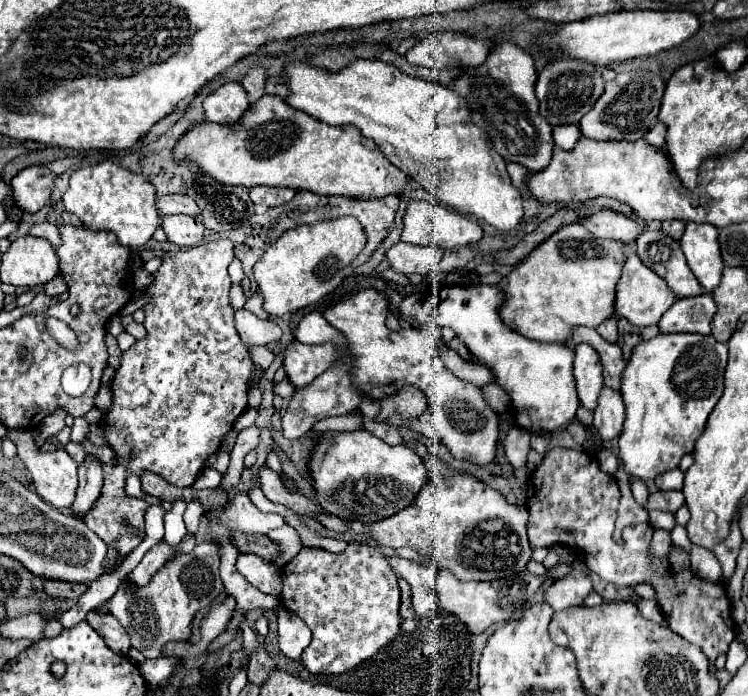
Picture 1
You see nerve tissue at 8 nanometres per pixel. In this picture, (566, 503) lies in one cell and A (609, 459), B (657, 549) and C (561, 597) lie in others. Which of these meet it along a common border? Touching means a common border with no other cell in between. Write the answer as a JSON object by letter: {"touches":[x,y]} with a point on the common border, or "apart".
{"A":{"touches":[601,469]},"B":{"touches":[649,548]},"C":{"touches":[585,564]}}

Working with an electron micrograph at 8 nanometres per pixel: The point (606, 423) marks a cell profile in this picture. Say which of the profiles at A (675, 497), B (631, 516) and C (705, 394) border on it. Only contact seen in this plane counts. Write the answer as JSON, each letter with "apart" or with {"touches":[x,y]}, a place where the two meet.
{"A":"apart","B":"apart","C":{"touches":[625,412]}}

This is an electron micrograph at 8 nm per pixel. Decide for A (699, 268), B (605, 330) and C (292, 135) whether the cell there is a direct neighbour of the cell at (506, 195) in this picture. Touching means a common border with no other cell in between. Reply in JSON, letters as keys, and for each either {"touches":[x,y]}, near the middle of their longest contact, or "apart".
{"A":"apart","B":"apart","C":{"touches":[357,129]}}

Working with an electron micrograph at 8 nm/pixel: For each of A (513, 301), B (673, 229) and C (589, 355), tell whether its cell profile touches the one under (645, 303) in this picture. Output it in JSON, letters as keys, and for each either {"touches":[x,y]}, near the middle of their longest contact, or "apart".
{"A":{"touches":[618,283]},"B":"apart","C":"apart"}

